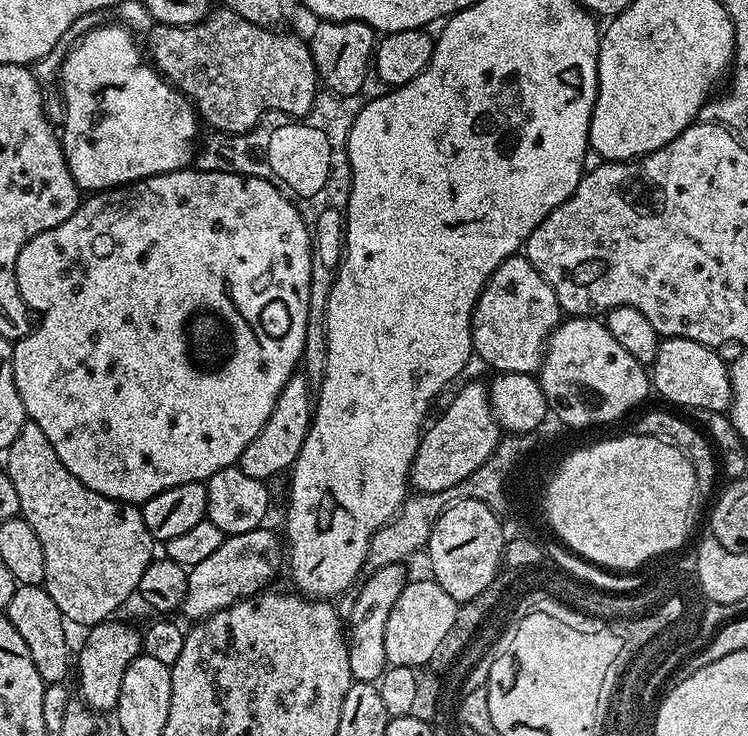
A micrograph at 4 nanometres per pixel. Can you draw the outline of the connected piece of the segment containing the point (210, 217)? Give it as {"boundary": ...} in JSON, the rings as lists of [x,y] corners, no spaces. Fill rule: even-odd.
{"boundary":[[[189,166],[178,172],[148,176],[145,180],[135,180],[133,184],[121,184],[118,188],[106,188],[102,192],[89,195],[76,207],[74,214],[66,218],[66,222],[30,238],[30,242],[22,246],[22,254],[18,254],[16,263],[18,290],[33,313],[41,312],[40,320],[38,316],[38,327],[29,332],[25,339],[15,341],[12,349],[14,386],[22,398],[24,415],[31,423],[42,426],[42,434],[50,438],[50,446],[54,454],[58,454],[62,466],[66,466],[66,470],[70,470],[70,474],[74,474],[78,482],[82,482],[98,494],[110,497],[111,500],[123,500],[126,504],[140,506],[144,501],[154,498],[154,494],[162,494],[162,490],[170,490],[170,486],[182,486],[186,482],[206,482],[211,476],[218,474],[218,470],[233,467],[239,461],[242,450],[246,450],[246,446],[254,442],[258,430],[266,426],[266,418],[270,418],[270,410],[274,410],[274,402],[278,402],[278,394],[282,394],[282,386],[286,386],[286,382],[297,371],[304,354],[310,278],[312,277],[312,237],[308,235],[308,227],[304,225],[304,219],[300,216],[300,208],[293,201],[285,198],[279,188],[275,188],[273,184],[262,178],[251,174],[239,176],[239,171],[236,170],[219,171],[199,172],[196,166]]]}

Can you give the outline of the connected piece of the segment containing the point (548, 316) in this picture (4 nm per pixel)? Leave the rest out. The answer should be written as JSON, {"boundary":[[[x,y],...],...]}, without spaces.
{"boundary":[[[517,254],[506,258],[506,262],[502,262],[502,266],[498,266],[498,270],[494,270],[494,274],[490,274],[490,278],[486,282],[486,286],[482,290],[482,294],[478,298],[476,308],[472,312],[472,350],[477,357],[481,356],[490,367],[492,372],[499,374],[505,372],[527,372],[535,373],[539,369],[540,361],[544,355],[546,341],[557,326],[560,325],[562,319],[562,309],[558,298],[554,294],[554,290],[550,290],[550,282],[546,282],[546,278],[542,278],[542,274],[538,274],[538,270],[534,270],[534,266],[529,262],[527,255]]]}

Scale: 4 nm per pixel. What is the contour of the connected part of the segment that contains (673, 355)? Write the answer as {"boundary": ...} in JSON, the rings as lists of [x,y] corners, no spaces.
{"boundary":[[[669,336],[661,339],[658,354],[650,366],[650,384],[664,400],[669,400],[677,409],[714,410],[727,413],[732,407],[732,374],[729,361],[720,357],[721,353],[715,348],[708,348],[702,342],[690,342],[690,338],[674,338]]]}

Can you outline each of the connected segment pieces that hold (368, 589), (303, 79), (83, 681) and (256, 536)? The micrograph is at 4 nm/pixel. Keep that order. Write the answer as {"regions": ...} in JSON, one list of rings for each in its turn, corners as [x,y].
{"regions":[[[[404,564],[382,566],[374,575],[367,577],[359,585],[360,593],[352,604],[352,613],[346,616],[346,639],[348,657],[350,658],[350,674],[356,682],[376,682],[385,668],[389,667],[386,658],[386,618],[390,618],[390,610],[394,610],[394,602],[398,602],[398,594],[402,594],[406,583]]],[[[213,10],[197,24],[174,26],[153,23],[151,27],[146,56],[152,67],[192,101],[196,115],[203,123],[205,120],[210,127],[228,132],[224,134],[253,131],[263,112],[285,112],[290,116],[288,118],[303,118],[317,103],[318,77],[312,52],[303,39],[287,36],[284,30],[263,28],[231,10]]],[[[109,618],[104,621],[102,621],[101,624],[96,624],[92,628],[87,629],[86,635],[88,637],[84,640],[84,645],[81,646],[80,652],[78,648],[78,655],[75,657],[74,660],[74,680],[76,676],[76,680],[78,683],[80,683],[80,692],[78,692],[79,699],[83,700],[85,704],[88,705],[88,707],[94,709],[95,712],[99,712],[101,714],[108,714],[115,709],[116,703],[118,702],[118,694],[122,694],[122,677],[126,674],[126,666],[130,666],[130,662],[134,662],[134,658],[136,656],[141,655],[142,652],[142,636],[139,631],[135,632],[134,629],[131,628],[128,624],[123,624],[122,621],[120,621],[120,618]]],[[[261,526],[252,532],[227,537],[210,558],[198,562],[198,566],[188,569],[188,585],[184,599],[183,615],[189,616],[189,621],[199,622],[207,616],[213,616],[218,610],[247,600],[261,590],[276,576],[276,571],[282,568],[282,540],[279,535],[267,532],[267,527]]]]}

